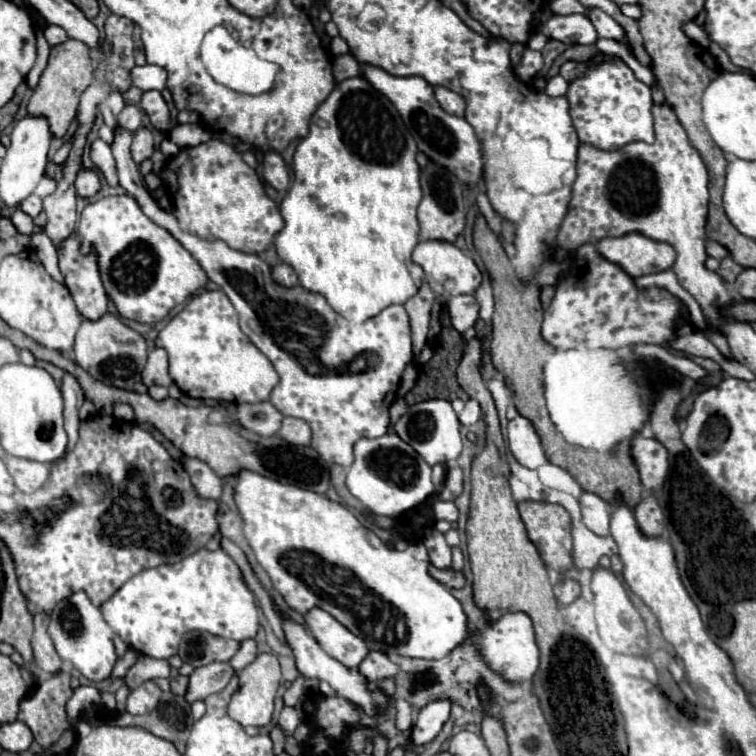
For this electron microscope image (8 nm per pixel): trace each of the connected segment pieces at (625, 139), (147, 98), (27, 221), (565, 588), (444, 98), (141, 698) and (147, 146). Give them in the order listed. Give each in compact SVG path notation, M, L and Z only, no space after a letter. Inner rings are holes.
M603 56L603 60L575 78L565 94L569 114L577 130L579 142L591 144L599 150L619 150L629 142L655 140L653 136L653 98L651 88L635 78L633 70L619 56Z
M149 90L149 92L143 92L143 98L141 98L141 108L145 110L145 114L149 116L151 124L155 130L163 132L165 136L171 134L173 130L173 122L171 122L171 112L169 112L169 106L165 104L161 92L157 90Z
M15 210L15 214L11 216L11 222L15 224L15 228L17 228L21 234L27 234L27 236L29 236L29 234L33 232L33 228L35 228L31 216L27 216L23 210Z
M567 578L565 582L563 582L563 586L559 588L559 598L557 598L557 602L561 604L561 606L567 606L567 604L571 604L577 596L579 596L579 582L577 580L573 580L573 578Z
M435 86L435 98L437 98L439 106L441 106L447 114L463 116L463 112L465 112L465 100L463 100L463 96L455 94L453 90L449 90L449 88L445 88L445 86Z
M143 682L133 688L127 696L127 712L129 714L149 714L161 698L161 690L155 682Z
M141 128L133 136L131 156L133 156L135 164L141 164L145 158L151 158L151 154L153 154L153 136L147 128Z

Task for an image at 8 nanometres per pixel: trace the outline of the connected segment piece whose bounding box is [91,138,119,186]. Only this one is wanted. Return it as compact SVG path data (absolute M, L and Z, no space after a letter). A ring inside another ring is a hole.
M95 140L91 144L91 160L93 164L103 172L103 176L115 176L115 186L117 184L117 168L115 168L115 158L111 154L111 146L105 144L103 140Z

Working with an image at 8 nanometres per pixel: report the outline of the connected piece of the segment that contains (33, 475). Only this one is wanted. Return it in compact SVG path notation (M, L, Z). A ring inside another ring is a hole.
M7 456L5 466L7 466L15 486L21 492L27 492L25 496L39 492L43 488L43 484L47 482L47 476L49 476L49 466L41 464L41 462L33 462L33 460Z

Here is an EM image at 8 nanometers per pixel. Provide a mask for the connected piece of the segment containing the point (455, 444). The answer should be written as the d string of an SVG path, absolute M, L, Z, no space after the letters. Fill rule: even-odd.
M425 400L419 404L413 404L409 408L407 414L403 414L399 418L399 422L395 424L395 432L401 440L409 442L409 446L413 446L413 450L417 450L417 454L421 454L421 458L425 458L425 462L429 466L447 462L447 460L455 460L461 454L461 432L459 432L461 424L457 420L455 410L451 408L449 400Z

